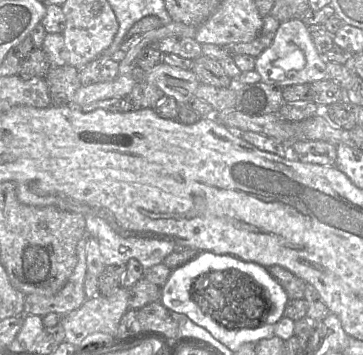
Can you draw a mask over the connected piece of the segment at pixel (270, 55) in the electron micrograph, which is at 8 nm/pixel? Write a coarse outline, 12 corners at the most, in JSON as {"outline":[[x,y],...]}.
{"outline":[[301,19],[280,23],[256,57],[261,82],[284,88],[328,79]]}

